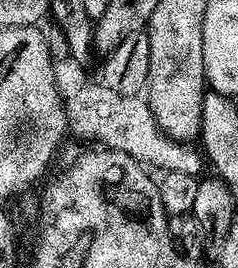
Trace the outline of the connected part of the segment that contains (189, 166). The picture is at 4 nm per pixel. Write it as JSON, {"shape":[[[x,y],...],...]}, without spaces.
{"shape":[[[94,83],[94,85],[85,85],[82,89],[75,90],[70,97],[68,94],[64,98],[64,102],[65,113],[68,116],[72,132],[77,132],[81,137],[98,137],[105,144],[102,146],[119,153],[127,153],[142,166],[154,165],[155,168],[161,169],[160,171],[165,173],[179,171],[183,175],[191,175],[196,178],[200,178],[204,174],[201,172],[207,169],[207,161],[200,148],[192,149],[192,144],[186,143],[184,140],[174,140],[162,132],[149,109],[148,100],[144,96],[124,97],[108,89],[106,85]]]}

